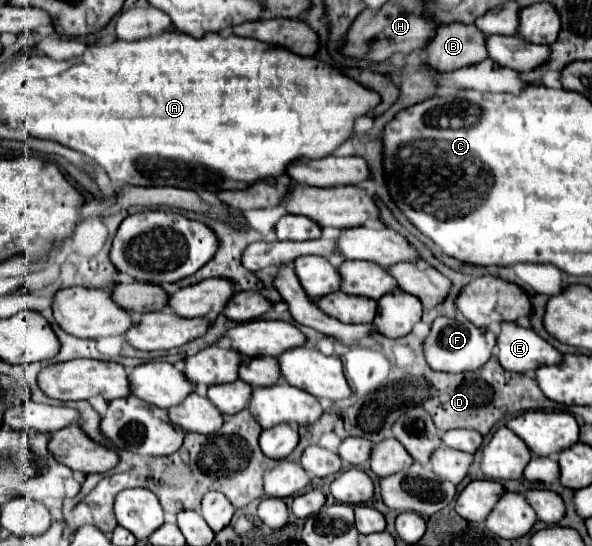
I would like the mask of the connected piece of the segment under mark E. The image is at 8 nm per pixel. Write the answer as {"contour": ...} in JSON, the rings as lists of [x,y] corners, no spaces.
{"contour":[[[515,322],[501,324],[497,336],[499,362],[505,370],[513,372],[533,372],[539,366],[559,364],[563,356],[531,328],[523,328]]]}

